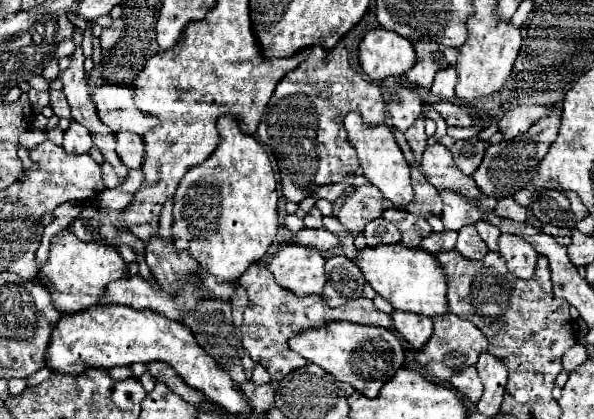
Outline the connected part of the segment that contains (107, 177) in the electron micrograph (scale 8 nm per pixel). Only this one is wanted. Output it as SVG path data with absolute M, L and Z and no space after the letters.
M103 162L101 168L103 168L103 180L105 180L105 186L107 186L107 188L115 188L115 184L119 184L121 178L113 172L113 166L109 166L107 162Z

